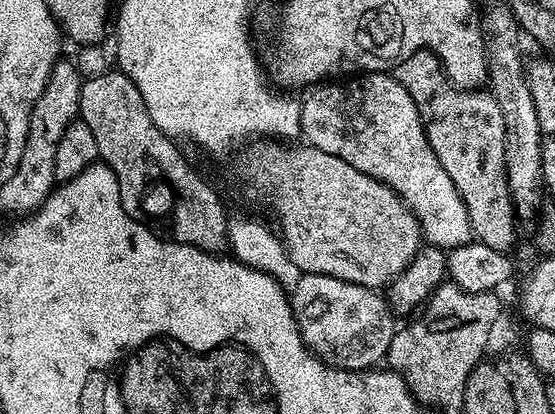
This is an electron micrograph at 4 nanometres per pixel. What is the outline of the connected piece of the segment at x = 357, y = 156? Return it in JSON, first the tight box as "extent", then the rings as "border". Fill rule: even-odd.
{"extent":[299,73,472,251],"border":[[[364,73],[338,83],[320,83],[303,95],[299,106],[301,137],[306,144],[329,151],[329,155],[345,159],[349,167],[357,167],[357,171],[388,185],[419,220],[419,230],[428,246],[448,251],[472,240],[469,211],[429,145],[409,91],[397,83],[394,75]]]}

